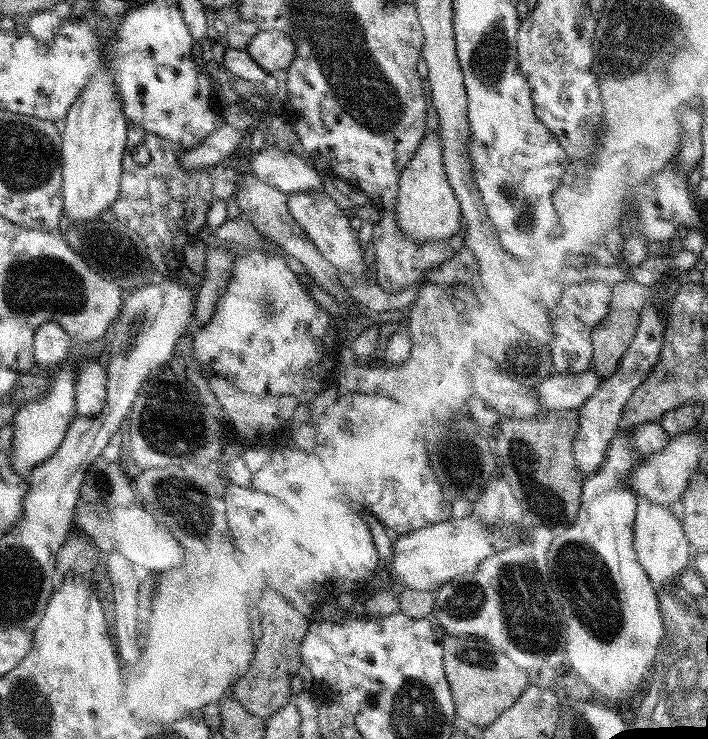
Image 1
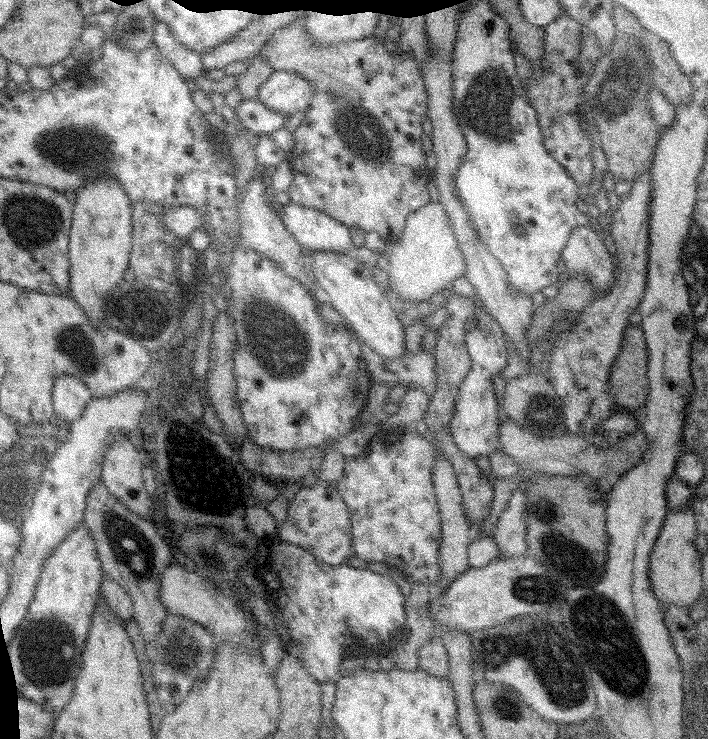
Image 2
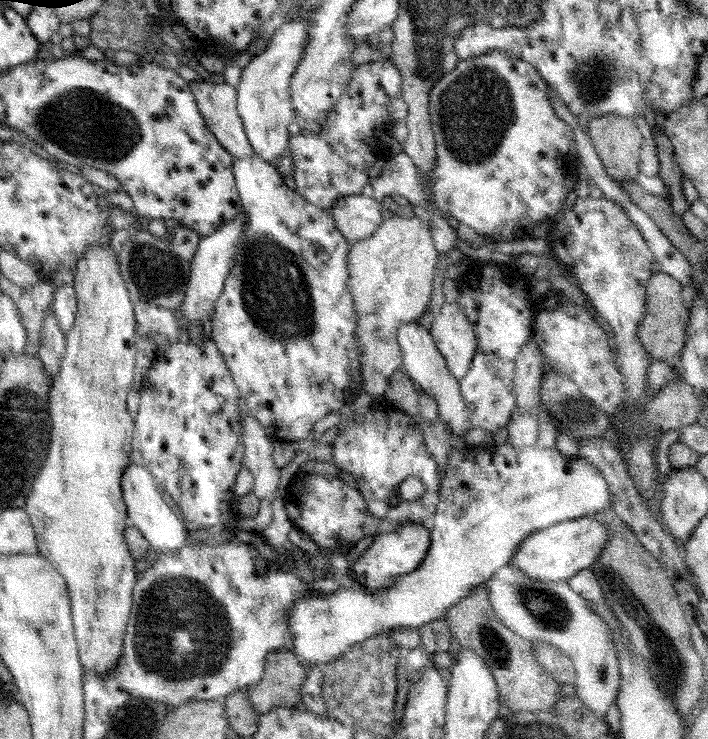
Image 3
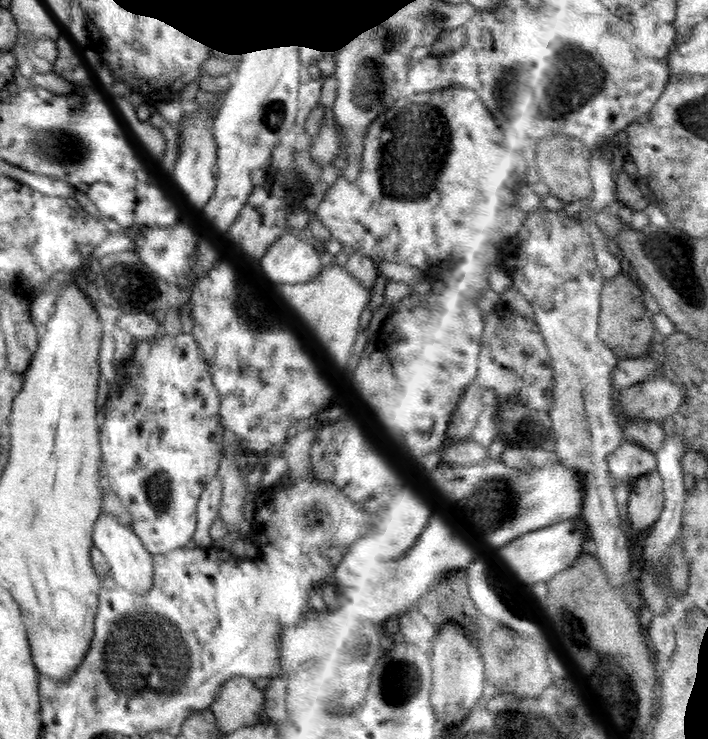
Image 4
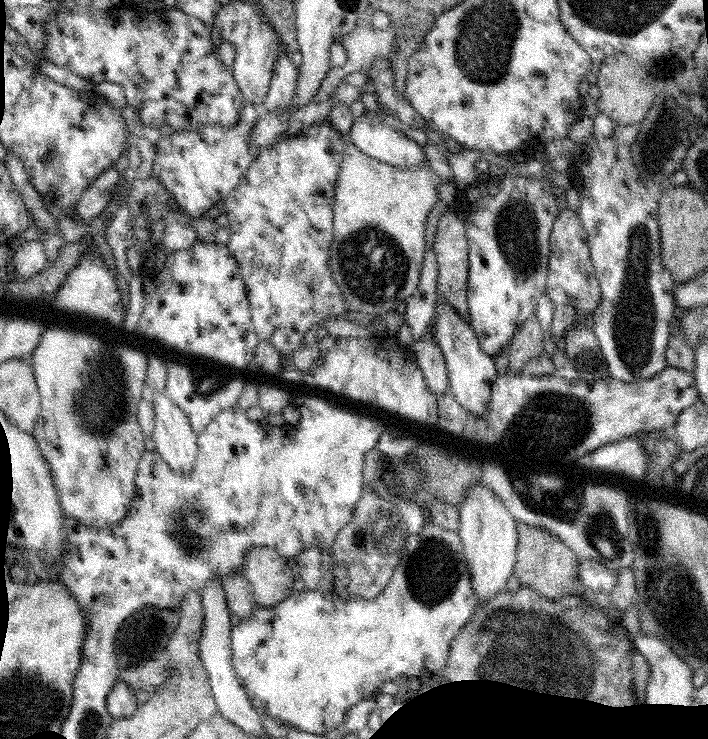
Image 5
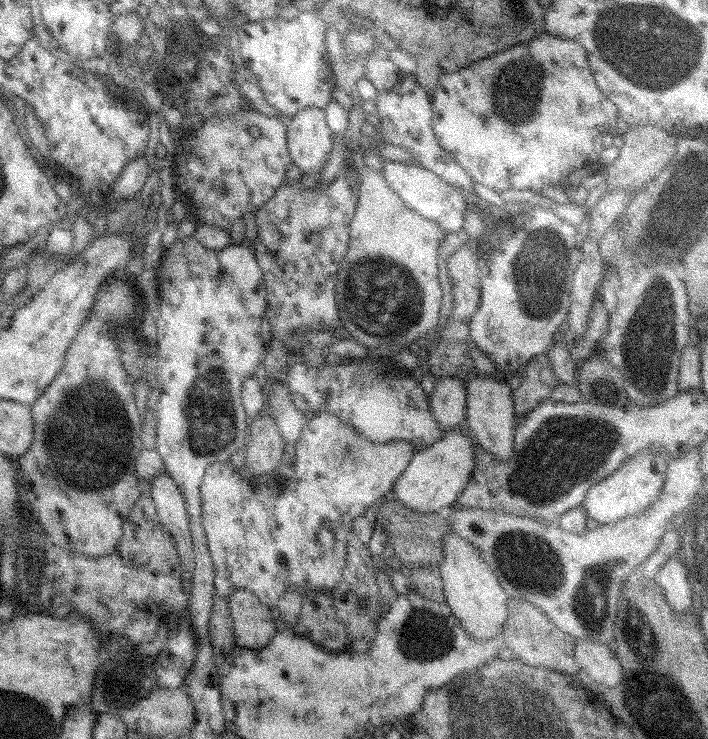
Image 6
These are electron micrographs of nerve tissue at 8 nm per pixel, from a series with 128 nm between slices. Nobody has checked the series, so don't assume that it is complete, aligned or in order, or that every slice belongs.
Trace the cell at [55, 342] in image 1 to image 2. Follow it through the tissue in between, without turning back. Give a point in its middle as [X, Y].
[71, 397]

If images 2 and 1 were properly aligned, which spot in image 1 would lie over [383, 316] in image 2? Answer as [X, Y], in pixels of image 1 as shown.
[368, 271]

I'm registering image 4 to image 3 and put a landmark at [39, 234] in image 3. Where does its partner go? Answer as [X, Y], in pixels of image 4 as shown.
[9, 254]

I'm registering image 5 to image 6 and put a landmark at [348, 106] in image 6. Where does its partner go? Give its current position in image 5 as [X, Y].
[318, 75]

